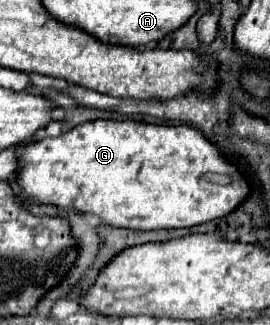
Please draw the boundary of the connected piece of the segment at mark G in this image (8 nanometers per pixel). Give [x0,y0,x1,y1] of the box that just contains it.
[18,121,250,229]

